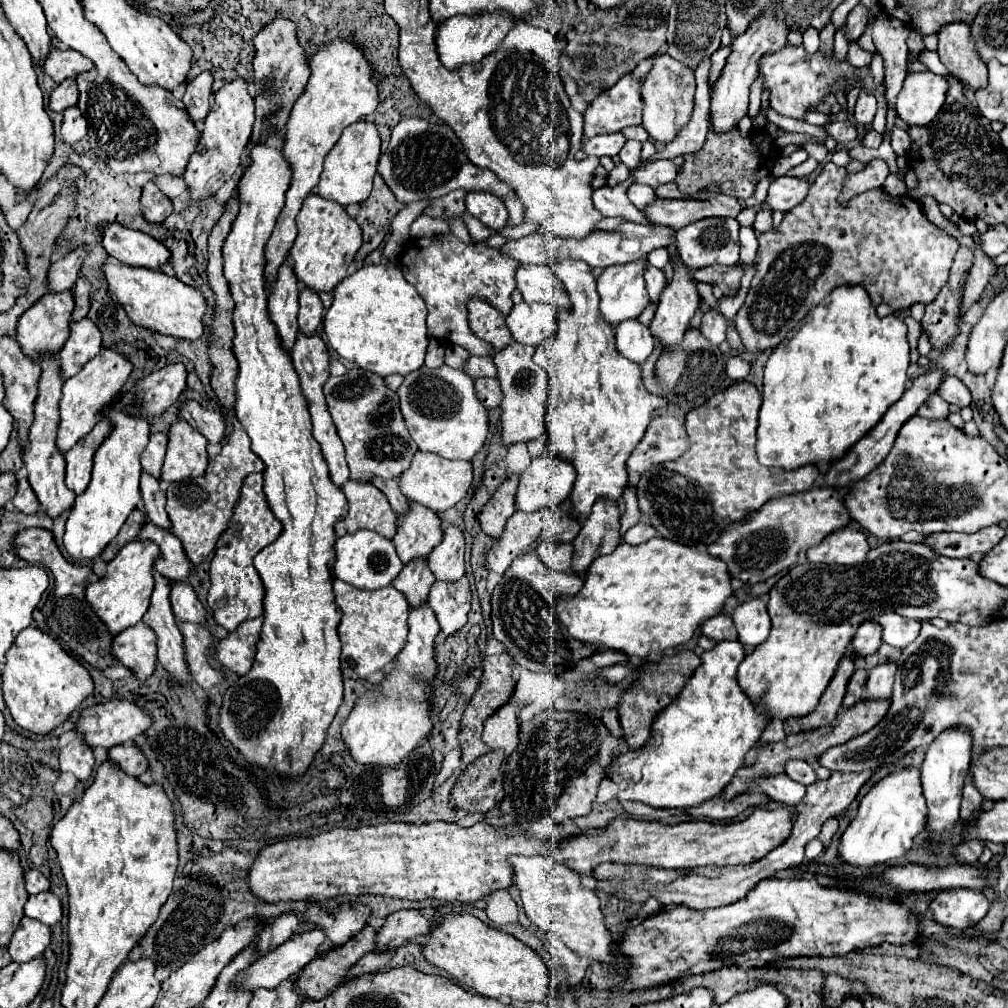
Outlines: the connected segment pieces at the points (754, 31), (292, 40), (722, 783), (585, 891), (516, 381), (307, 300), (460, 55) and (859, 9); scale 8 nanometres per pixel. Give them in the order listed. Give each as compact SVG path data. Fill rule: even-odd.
M768 9L768 13L764 13L764 17L760 17L760 21L756 21L756 25L752 25L752 29L748 29L748 33L734 39L732 53L728 55L722 77L714 85L714 95L710 101L710 117L712 117L712 127L716 131L728 131L728 129L736 127L738 121L746 115L748 93L750 93L750 85L758 77L760 59L766 53L774 53L774 51L782 49L786 45L786 35L788 35L788 27L782 23L780 13L776 17L772 17L772 9Z
M276 19L266 25L254 37L256 57L254 57L254 87L256 87L256 123L250 137L250 145L258 145L272 131L284 129L288 113L296 99L304 93L304 87L310 77L310 67L306 63L304 51L296 39L296 25L288 19Z
M722 641L716 643L712 651L704 651L700 659L700 667L684 685L680 695L652 721L652 733L644 749L628 749L626 753L618 753L606 767L608 779L612 779L620 789L620 801L630 799L650 807L696 807L724 791L734 773L742 767L744 755L760 741L760 735L770 719L756 711L736 681L738 665L744 659L744 647L738 641Z
M532 855L508 857L514 869L514 881L520 889L520 899L528 919L546 933L558 935L576 955L612 963L620 959L620 953L614 949L612 937L602 923L600 901L596 897L596 881L593 877L568 869L558 863L552 855Z
M510 343L504 351L494 355L494 365L498 367L496 379L502 389L502 415L500 415L500 437L502 445L510 447L514 443L528 443L538 439L544 427L544 411L546 411L546 397L548 397L548 377L546 371L532 361L534 347L530 345L516 345Z
M300 289L300 311L298 311L300 333L312 335L322 321L322 313L324 307L320 297L316 297L316 293L308 293L308 289Z
M492 13L492 17L480 17L480 21L472 21L470 17L452 17L452 21L446 21L436 31L436 51L438 51L440 63L446 69L454 71L460 65L482 61L488 53L500 47L502 39L514 27L514 23L516 21L508 21L504 13Z
M856 5L856 7L850 11L848 21L846 21L846 27L844 27L844 33L846 33L848 43L860 39L860 35L864 33L866 23L868 23L868 11L866 11L866 7Z

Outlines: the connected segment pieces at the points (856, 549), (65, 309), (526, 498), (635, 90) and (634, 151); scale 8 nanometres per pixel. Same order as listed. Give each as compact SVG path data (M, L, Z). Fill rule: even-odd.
M844 527L830 533L820 545L808 549L808 561L812 563L838 563L838 565L858 565L866 559L870 545L860 529Z
M72 291L64 293L54 293L54 295L44 295L36 305L32 305L18 321L16 325L16 335L14 339L18 341L22 353L32 359L34 363L40 363L42 357L56 355L64 341L68 339L68 329L70 329L70 313L72 313Z
M540 455L532 459L530 467L520 475L516 491L516 509L524 513L540 511L546 507L558 507L570 495L574 485L572 465Z
M628 73L608 91L600 93L592 103L588 103L588 107L584 111L584 139L590 139L590 137L602 135L602 133L618 133L628 125L640 125L642 123L640 85L642 83L632 73Z
M626 141L626 145L618 153L618 157L620 157L622 163L626 163L630 169L634 169L636 163L640 161L640 151L642 151L642 143L640 141Z

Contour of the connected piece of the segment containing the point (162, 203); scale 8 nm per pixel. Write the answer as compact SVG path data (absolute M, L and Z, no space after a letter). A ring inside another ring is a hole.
M146 183L142 189L142 215L148 223L164 223L166 217L172 213L172 201L154 185Z

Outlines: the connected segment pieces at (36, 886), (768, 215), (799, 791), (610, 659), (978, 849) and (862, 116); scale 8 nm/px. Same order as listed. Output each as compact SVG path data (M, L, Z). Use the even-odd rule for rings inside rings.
M28 869L24 873L24 887L26 887L26 893L28 895L36 895L36 893L42 893L42 891L48 891L50 889L50 881L36 869Z
M760 209L758 211L756 221L754 221L754 229L758 233L764 233L764 231L770 231L772 229L772 211L770 209Z
M784 773L758 777L756 785L770 799L774 799L774 801L786 805L786 807L796 807L798 801L806 795L806 787L800 785L800 783L796 783L796 781L792 781L792 779L788 779Z
M600 651L600 653L594 653L590 657L590 661L594 665L608 667L608 665L616 665L616 663L628 663L630 657L626 653L620 653L620 651Z
M964 841L958 847L954 847L954 857L960 863L968 863L974 865L982 853L984 845L980 845L980 841Z
M862 91L860 97L858 97L858 101L856 101L854 119L856 119L858 123L862 123L862 125L868 125L868 123L872 123L874 113L876 113L876 99L874 99L874 95Z

